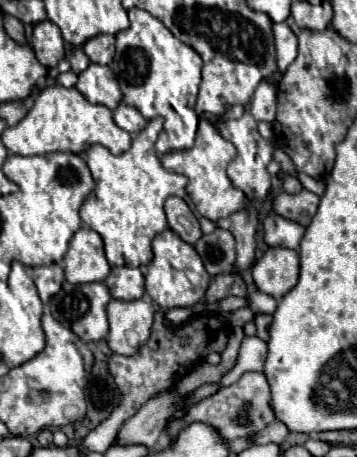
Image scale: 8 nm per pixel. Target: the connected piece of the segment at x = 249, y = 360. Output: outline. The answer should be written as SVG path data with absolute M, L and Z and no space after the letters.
M245 337L237 355L237 361L233 365L231 371L227 371L221 379L219 385L227 387L233 385L243 373L247 371L263 371L263 363L265 363L265 355L267 355L267 343L261 341L259 337Z

